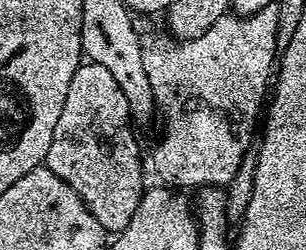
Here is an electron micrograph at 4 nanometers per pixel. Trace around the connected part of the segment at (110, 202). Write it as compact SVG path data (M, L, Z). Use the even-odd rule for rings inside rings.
M94 60L81 62L70 81L60 119L53 128L45 164L82 195L97 222L111 234L128 226L145 193L141 154L131 122L133 115L128 100L113 72Z

